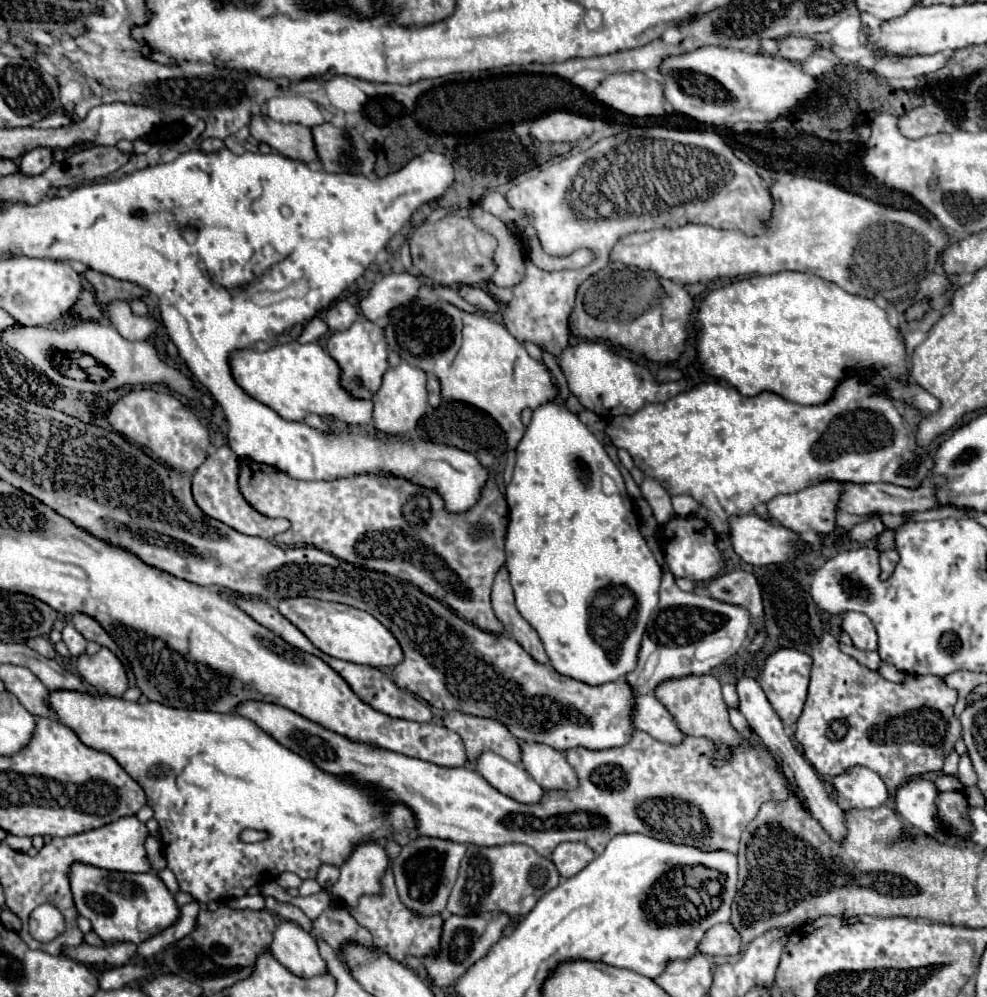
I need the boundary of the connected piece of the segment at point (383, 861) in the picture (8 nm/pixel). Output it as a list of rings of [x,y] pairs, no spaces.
[[[364,843],[356,847],[348,863],[340,867],[340,879],[330,889],[330,897],[356,907],[362,895],[380,895],[380,879],[388,869],[388,855],[380,843]]]

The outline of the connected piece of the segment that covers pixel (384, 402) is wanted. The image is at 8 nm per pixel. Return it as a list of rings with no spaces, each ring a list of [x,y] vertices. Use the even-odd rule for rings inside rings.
[[[402,361],[396,367],[390,367],[384,373],[382,387],[374,395],[374,425],[378,431],[388,435],[402,435],[416,427],[418,419],[426,413],[428,391],[426,391],[426,373],[410,363]]]

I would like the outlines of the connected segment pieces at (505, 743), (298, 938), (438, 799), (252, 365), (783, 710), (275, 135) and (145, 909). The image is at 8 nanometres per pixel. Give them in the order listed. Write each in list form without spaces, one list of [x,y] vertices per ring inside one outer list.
[[[450,711],[448,715],[442,717],[442,721],[444,727],[456,731],[462,737],[470,763],[474,763],[480,753],[492,749],[510,763],[520,765],[522,761],[520,741],[500,721],[468,715],[462,711]]]
[[[282,921],[276,927],[272,955],[298,977],[310,979],[328,971],[326,961],[320,957],[314,937],[310,937],[300,925],[292,921]]]
[[[246,701],[238,707],[242,717],[252,719],[262,731],[272,735],[284,747],[314,761],[320,769],[334,775],[350,775],[352,779],[368,785],[376,785],[384,795],[384,801],[406,803],[418,823],[418,833],[438,839],[450,839],[456,843],[470,843],[480,847],[498,847],[506,843],[530,845],[542,857],[550,857],[556,845],[564,841],[582,841],[596,855],[600,855],[606,843],[618,833],[642,833],[660,841],[676,845],[690,845],[702,851],[728,851],[738,855],[738,841],[746,825],[758,815],[762,803],[786,801],[788,783],[780,771],[778,759],[764,745],[748,745],[732,751],[724,765],[714,765],[716,745],[706,737],[686,737],[680,747],[668,747],[658,739],[652,739],[644,731],[634,731],[634,737],[624,747],[606,751],[588,751],[574,747],[566,753],[568,763],[574,767],[580,779],[580,787],[574,791],[546,791],[540,805],[524,805],[494,789],[478,771],[470,767],[440,767],[422,759],[414,759],[402,753],[380,749],[368,743],[358,743],[338,735],[286,707],[262,701]]]
[[[290,341],[266,351],[242,349],[230,353],[228,363],[234,381],[252,399],[268,405],[286,421],[302,421],[308,413],[316,413],[320,417],[336,417],[352,427],[372,423],[372,401],[352,399],[352,395],[340,391],[340,369],[318,343]]]
[[[782,647],[774,651],[772,655],[766,657],[762,669],[760,669],[760,687],[764,689],[772,709],[780,715],[784,725],[794,725],[798,717],[802,715],[802,707],[806,701],[806,691],[808,691],[808,677],[810,677],[810,667],[812,667],[812,657],[794,649],[794,647]]]
[[[254,115],[250,123],[250,135],[256,141],[268,143],[274,151],[290,159],[304,163],[318,161],[312,129],[300,123],[278,123],[266,115]]]
[[[76,863],[70,875],[70,887],[74,893],[74,903],[82,917],[92,921],[92,929],[106,943],[142,943],[152,935],[172,927],[178,921],[180,909],[174,895],[152,871],[148,873],[118,873],[104,871],[98,867],[84,867]]]

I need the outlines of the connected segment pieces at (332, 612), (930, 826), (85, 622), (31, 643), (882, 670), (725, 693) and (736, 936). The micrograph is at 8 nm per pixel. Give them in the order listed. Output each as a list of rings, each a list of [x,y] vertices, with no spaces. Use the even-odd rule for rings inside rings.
[[[296,597],[296,599],[284,599],[278,603],[278,611],[294,625],[298,627],[314,647],[318,647],[322,653],[358,663],[368,667],[394,667],[404,659],[402,647],[396,641],[396,637],[370,613],[340,605],[340,603],[326,603],[312,597]]]
[[[914,779],[896,791],[896,811],[926,835],[944,835],[948,829],[936,823],[936,795],[938,791],[932,781]]]
[[[72,615],[70,619],[72,619],[74,627],[84,635],[84,639],[96,641],[98,645],[108,647],[120,661],[124,661],[124,655],[122,655],[120,647],[116,647],[116,643],[110,639],[110,635],[108,635],[92,617],[88,617],[88,615]]]
[[[36,637],[36,639],[28,639],[26,645],[34,651],[38,651],[42,657],[48,657],[48,659],[56,659],[56,651],[54,651],[54,645],[46,639],[46,637]]]
[[[882,661],[880,663],[880,667],[878,667],[878,673],[884,677],[884,679],[888,679],[888,681],[894,681],[894,683],[900,683],[900,681],[904,681],[904,673],[902,671],[898,671],[896,667],[892,667],[890,663],[886,663],[886,661]]]
[[[724,683],[722,685],[722,697],[726,701],[728,707],[738,707],[738,699],[736,699],[736,687],[732,683]]]
[[[722,923],[712,927],[700,943],[700,953],[704,955],[738,955],[742,951],[740,933],[732,927],[732,923]]]

